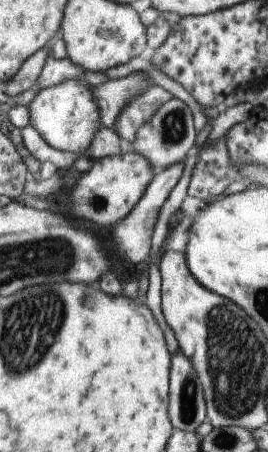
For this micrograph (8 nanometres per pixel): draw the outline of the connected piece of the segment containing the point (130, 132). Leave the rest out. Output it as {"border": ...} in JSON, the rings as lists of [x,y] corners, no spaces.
{"border":[[[151,82],[151,87],[146,92],[140,94],[133,102],[129,102],[115,125],[125,144],[134,143],[139,129],[150,123],[156,112],[172,98],[166,89]]]}

